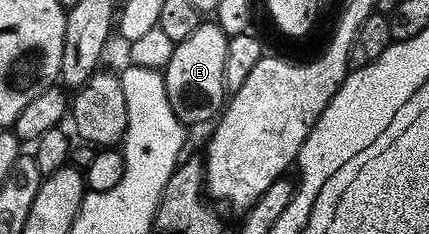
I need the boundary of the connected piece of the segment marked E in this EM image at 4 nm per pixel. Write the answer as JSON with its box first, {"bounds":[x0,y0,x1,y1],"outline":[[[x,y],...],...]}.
{"bounds":[164,22,228,126],"outline":[[[202,22],[199,23],[196,30],[192,30],[192,34],[188,34],[188,38],[184,38],[184,42],[174,45],[171,60],[164,67],[164,79],[166,82],[168,102],[172,106],[176,118],[184,126],[202,124],[205,120],[210,119],[210,121],[213,121],[224,107],[224,101],[228,96],[226,87],[224,86],[224,58],[226,57],[227,39],[217,24],[213,22],[207,22],[207,24],[206,22]]]}

